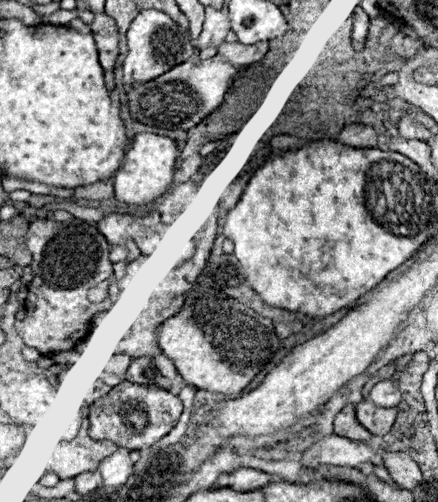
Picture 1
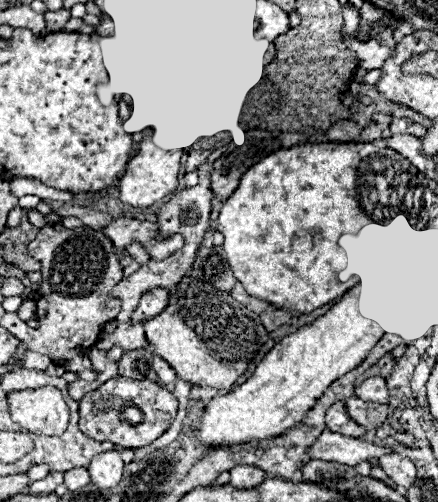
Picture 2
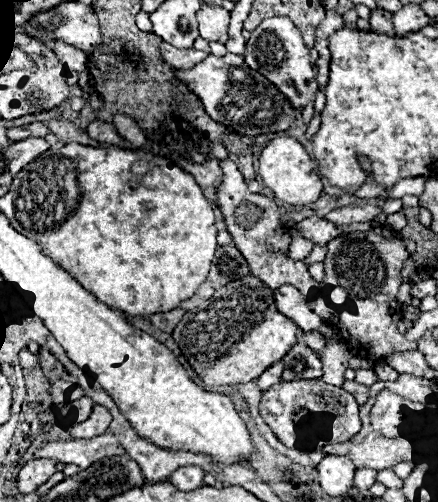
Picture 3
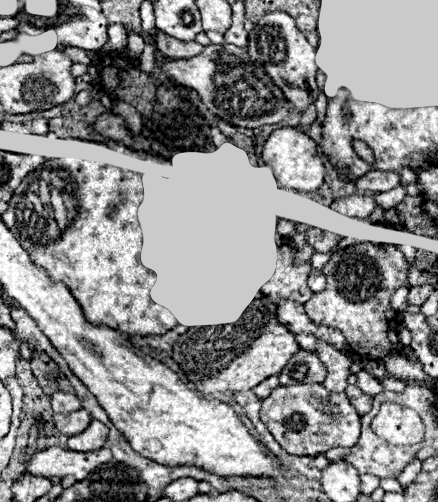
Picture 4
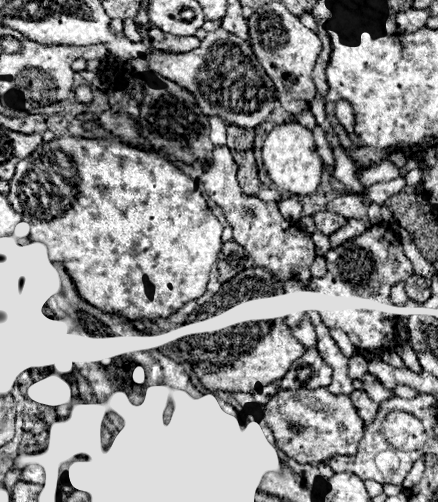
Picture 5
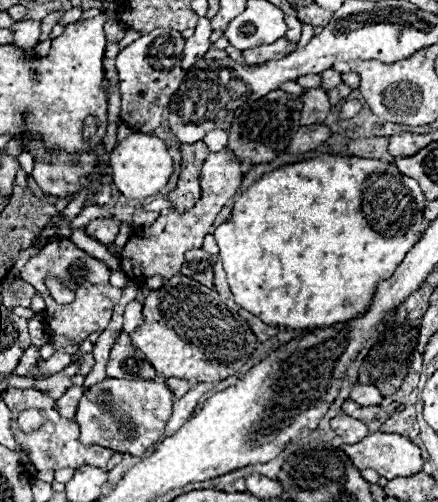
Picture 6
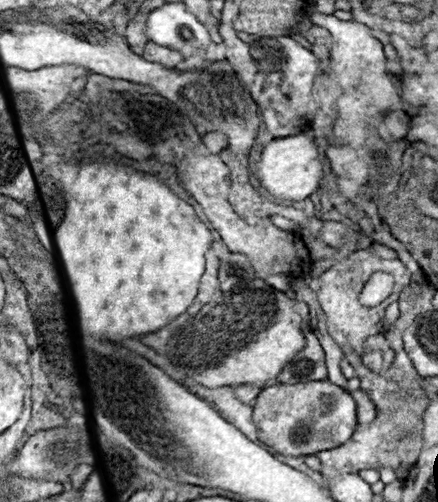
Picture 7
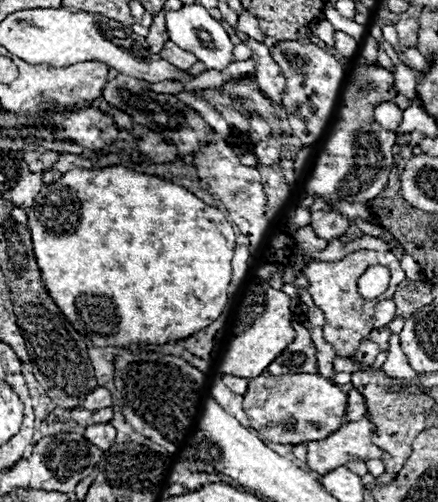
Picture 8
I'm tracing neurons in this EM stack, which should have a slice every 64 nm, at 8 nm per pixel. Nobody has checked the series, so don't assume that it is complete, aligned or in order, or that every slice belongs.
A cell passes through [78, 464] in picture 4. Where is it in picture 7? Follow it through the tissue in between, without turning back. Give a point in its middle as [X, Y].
[50, 455]

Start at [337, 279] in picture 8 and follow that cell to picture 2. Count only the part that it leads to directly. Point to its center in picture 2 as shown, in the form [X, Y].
[71, 319]

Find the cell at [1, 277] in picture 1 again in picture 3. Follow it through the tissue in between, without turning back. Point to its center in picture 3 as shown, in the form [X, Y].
[427, 288]

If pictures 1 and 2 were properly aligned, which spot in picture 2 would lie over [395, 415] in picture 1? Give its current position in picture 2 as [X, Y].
[388, 410]

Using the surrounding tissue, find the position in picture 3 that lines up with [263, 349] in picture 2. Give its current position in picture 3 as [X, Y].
[174, 349]

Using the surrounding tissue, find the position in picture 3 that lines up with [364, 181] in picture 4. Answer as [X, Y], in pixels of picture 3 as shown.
[363, 189]

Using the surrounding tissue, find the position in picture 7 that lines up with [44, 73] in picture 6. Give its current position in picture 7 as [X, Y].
[388, 75]

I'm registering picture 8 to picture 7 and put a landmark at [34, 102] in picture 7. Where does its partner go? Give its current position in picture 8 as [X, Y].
[57, 100]

